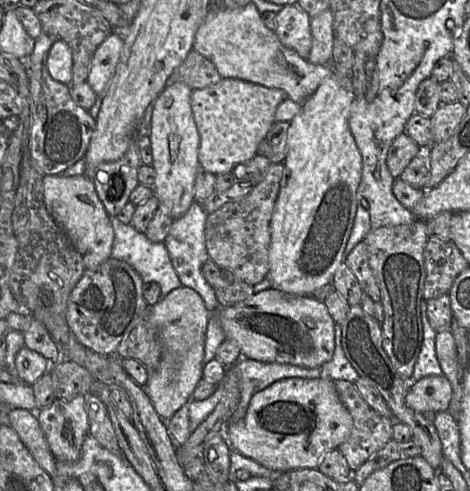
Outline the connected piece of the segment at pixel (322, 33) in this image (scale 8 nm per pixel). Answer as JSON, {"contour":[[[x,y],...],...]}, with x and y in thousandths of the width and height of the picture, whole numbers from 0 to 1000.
{"contour":[[[702,16],[662,35],[664,94],[653,122],[670,132],[706,132],[711,59]]]}

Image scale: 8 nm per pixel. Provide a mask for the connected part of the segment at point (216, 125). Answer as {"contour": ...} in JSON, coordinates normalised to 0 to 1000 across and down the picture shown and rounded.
{"contour":[[[472,159],[464,169],[411,181],[406,218],[426,275],[423,332],[455,356],[491,352],[498,340],[547,314],[551,291],[568,277],[585,248],[583,236],[591,214],[613,200],[604,183],[570,179],[506,159]]]}

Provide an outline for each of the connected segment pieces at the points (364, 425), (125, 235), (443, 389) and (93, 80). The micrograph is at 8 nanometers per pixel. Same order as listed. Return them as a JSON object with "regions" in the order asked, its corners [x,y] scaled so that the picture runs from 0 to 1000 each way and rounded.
{"regions":[[[[736,774],[711,776],[717,802],[751,853],[745,888],[719,910],[749,959],[757,959],[791,927],[836,894],[836,859],[791,833],[764,800],[757,784]]],[[[249,440],[234,442],[234,454],[243,468],[236,523],[262,530],[281,542],[300,562],[306,578],[319,574],[338,578],[343,587],[343,607],[353,605],[364,593],[387,585],[349,495],[321,493],[309,475],[289,468],[281,456],[260,454]]],[[[947,764],[911,766],[883,778],[864,804],[862,821],[877,835],[902,841],[951,837],[962,813],[962,786]]],[[[243,61],[198,110],[185,167],[209,196],[219,196],[255,122],[264,84],[257,63]]]]}

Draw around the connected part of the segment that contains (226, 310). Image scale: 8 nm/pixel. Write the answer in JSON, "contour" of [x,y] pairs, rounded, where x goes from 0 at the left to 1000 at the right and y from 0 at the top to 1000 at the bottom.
{"contour":[[[577,587],[504,621],[468,625],[460,640],[481,690],[502,699],[515,729],[666,752],[683,749],[709,727],[715,658],[691,615],[664,603],[611,601]]]}

